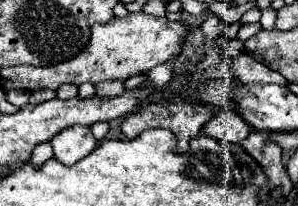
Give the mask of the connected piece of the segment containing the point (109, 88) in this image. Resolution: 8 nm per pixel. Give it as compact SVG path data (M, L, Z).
M105 80L105 82L99 82L97 84L97 94L111 94L111 96L117 96L121 94L121 90L125 90L123 86L123 80Z

